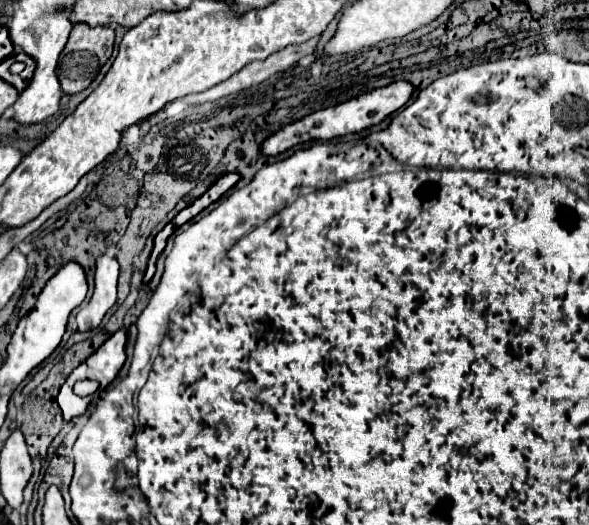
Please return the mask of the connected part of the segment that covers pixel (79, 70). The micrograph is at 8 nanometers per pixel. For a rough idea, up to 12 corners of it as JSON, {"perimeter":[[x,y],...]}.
{"perimeter":[[74,24],[60,54],[68,94],[88,88],[112,56],[114,28]]}

